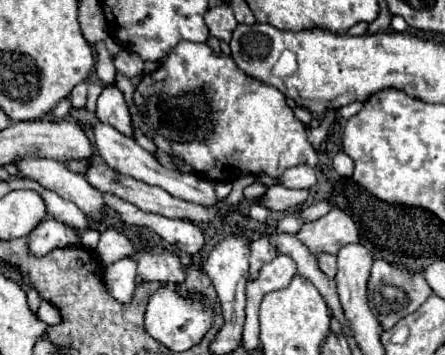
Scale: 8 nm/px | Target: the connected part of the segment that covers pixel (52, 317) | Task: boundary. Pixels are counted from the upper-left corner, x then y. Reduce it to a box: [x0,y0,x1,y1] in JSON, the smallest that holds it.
[35,301,62,326]

